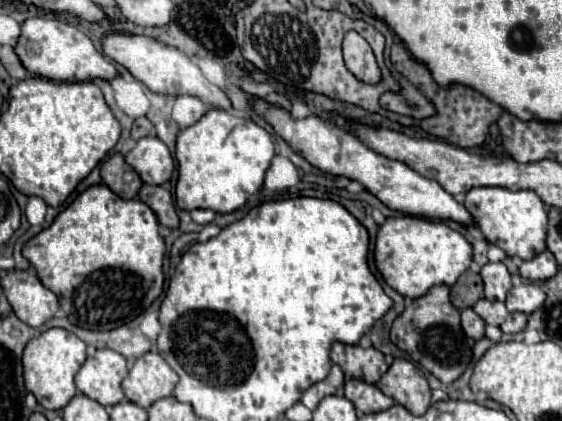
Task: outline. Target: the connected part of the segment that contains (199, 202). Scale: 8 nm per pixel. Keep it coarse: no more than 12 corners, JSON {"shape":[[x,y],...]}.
{"shape":[[210,109],[176,139],[176,205],[232,213],[260,191],[266,129]]}

